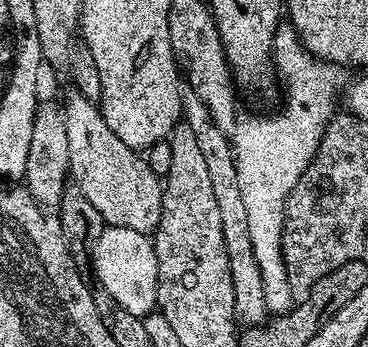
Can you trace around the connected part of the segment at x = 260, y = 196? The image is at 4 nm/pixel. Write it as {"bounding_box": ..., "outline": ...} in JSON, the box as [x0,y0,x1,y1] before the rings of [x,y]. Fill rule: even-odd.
{"bounding_box":[235,23,346,315],"outline":[[[288,23],[277,26],[273,64],[276,76],[285,84],[285,110],[275,114],[273,121],[265,117],[242,116],[237,123],[235,156],[239,191],[243,194],[243,204],[247,210],[251,247],[255,251],[255,263],[259,263],[259,275],[263,275],[265,308],[276,315],[288,313],[295,304],[281,254],[285,204],[295,183],[299,183],[303,171],[307,171],[323,139],[323,131],[338,108],[337,96],[345,85],[346,70],[307,51],[293,26]]]}

